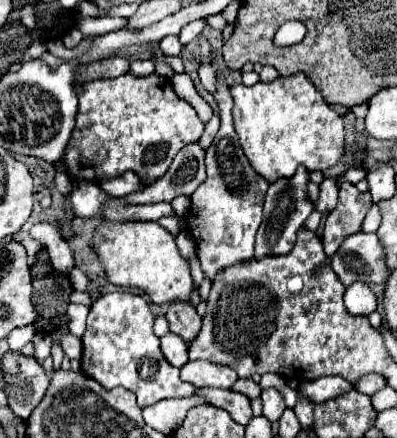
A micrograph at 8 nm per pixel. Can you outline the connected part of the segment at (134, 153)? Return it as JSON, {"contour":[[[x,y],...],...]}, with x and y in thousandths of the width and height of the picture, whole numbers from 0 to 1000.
{"contour":[[[320,167],[295,180],[229,185],[189,208],[199,217],[194,285],[159,354],[169,395],[179,409],[264,409],[264,404],[285,404],[290,395],[335,390],[350,400],[350,409],[360,409],[365,422],[380,422],[421,395],[436,358],[466,331],[491,326],[511,308],[516,285],[496,267],[491,249],[476,235],[461,235],[456,226],[446,226],[426,180],[406,171],[340,176]]]}

